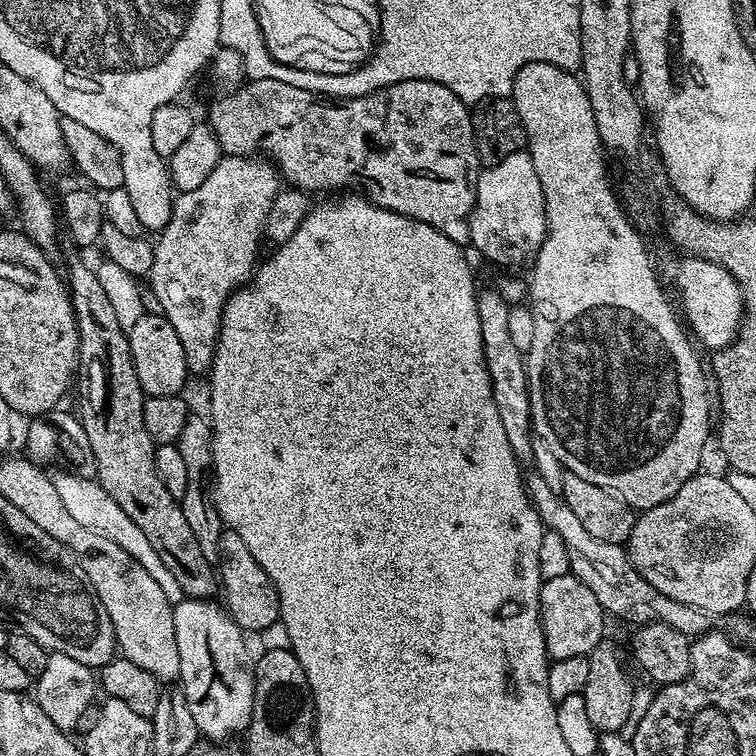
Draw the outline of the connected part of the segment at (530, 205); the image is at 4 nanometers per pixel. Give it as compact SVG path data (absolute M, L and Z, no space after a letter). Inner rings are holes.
M527 151L510 154L510 158L502 158L502 162L487 165L481 171L476 183L476 206L468 221L471 247L478 249L485 261L501 264L504 270L516 270L519 264L535 261L548 232L548 219L544 209L544 187L538 182L538 170L534 170L534 162Z

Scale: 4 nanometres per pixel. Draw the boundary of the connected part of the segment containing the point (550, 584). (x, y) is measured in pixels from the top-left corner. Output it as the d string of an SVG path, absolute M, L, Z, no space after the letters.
M571 574L550 578L540 586L540 621L546 638L546 650L552 660L590 655L605 639L606 613L586 583Z

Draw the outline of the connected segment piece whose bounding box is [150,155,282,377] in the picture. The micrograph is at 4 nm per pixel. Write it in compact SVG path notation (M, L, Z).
M221 155L218 166L214 166L214 170L210 170L210 174L206 178L206 182L202 182L202 186L198 186L194 190L186 190L179 193L173 199L172 213L170 214L170 222L164 228L161 228L154 240L154 266L150 273L150 281L152 280L152 292L156 295L156 300L160 303L159 311L170 322L170 326L174 326L174 331L178 334L178 342L182 342L182 350L186 354L186 366L189 373L193 377L200 376L209 371L212 366L212 359L216 353L216 343L220 337L220 323L222 322L222 314L226 302L232 296L237 288L244 287L252 278L253 272L258 267L258 259L256 255L260 252L260 240L264 236L264 223L270 214L270 206L274 206L274 198L282 191L282 177L275 164L267 158L261 158L259 155L254 156L225 156Z

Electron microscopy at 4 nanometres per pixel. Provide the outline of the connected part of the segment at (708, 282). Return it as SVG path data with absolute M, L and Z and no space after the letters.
M689 255L680 259L684 260L677 262L676 269L672 272L672 280L676 283L676 292L680 295L679 307L691 335L697 341L700 339L711 350L728 348L735 344L746 316L744 289L732 277L730 270L714 262Z

